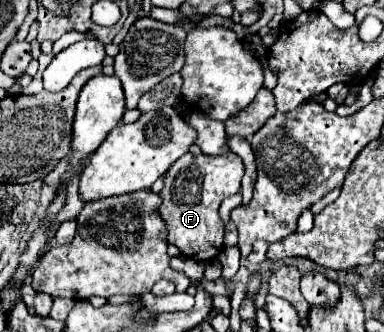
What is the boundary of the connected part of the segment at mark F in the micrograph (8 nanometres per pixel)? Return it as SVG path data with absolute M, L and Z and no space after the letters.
M236 153L226 155L182 155L164 179L160 215L168 227L168 243L176 245L180 253L194 261L210 261L222 251L224 221L218 215L222 199L240 191L240 181L244 177L244 165Z

